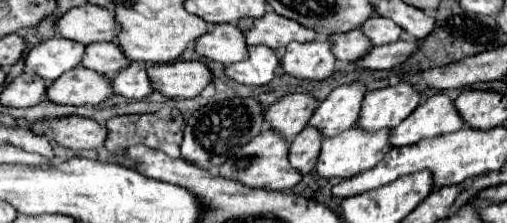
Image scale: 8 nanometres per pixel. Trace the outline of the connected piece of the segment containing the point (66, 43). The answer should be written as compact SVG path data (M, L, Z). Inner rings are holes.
M53 37L41 41L25 55L25 67L33 73L39 73L43 81L51 83L61 77L65 71L77 67L83 57L83 45L63 37Z

